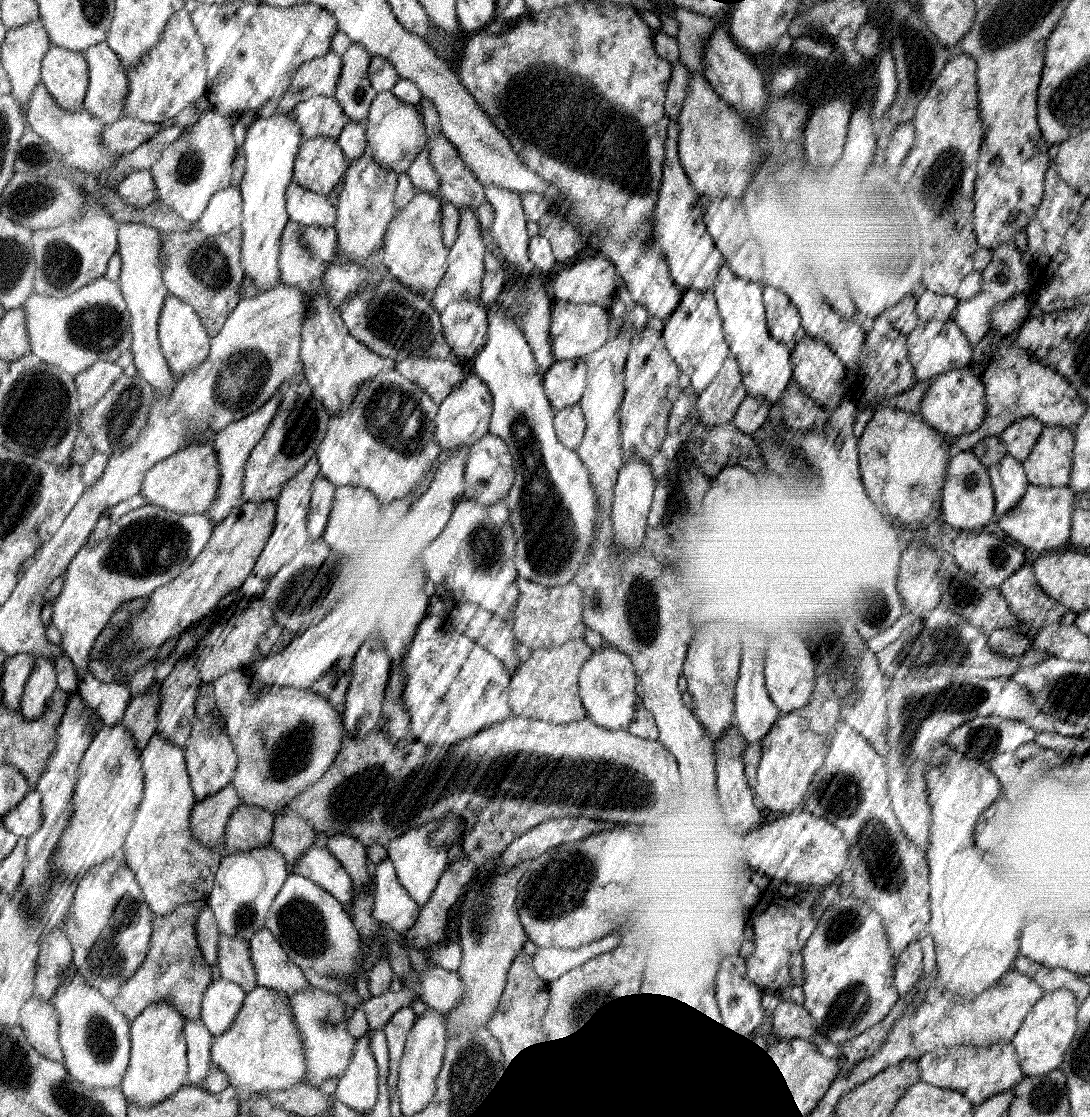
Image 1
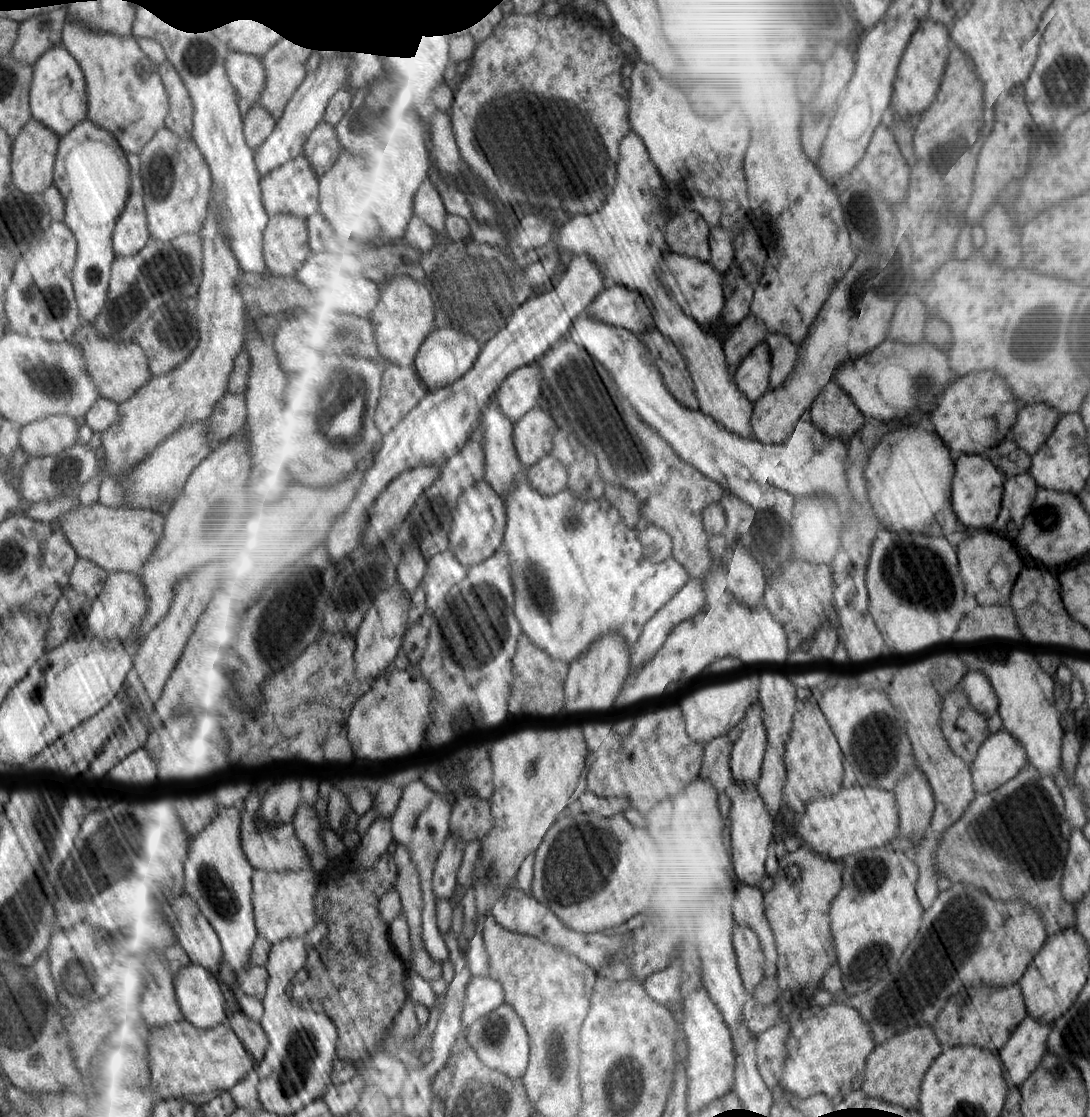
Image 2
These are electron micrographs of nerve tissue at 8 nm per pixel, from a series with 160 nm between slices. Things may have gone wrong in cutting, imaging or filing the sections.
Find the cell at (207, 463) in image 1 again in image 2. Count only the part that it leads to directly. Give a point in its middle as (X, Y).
(118, 539)

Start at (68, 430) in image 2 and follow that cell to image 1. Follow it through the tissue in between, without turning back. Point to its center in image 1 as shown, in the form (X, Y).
(94, 384)

